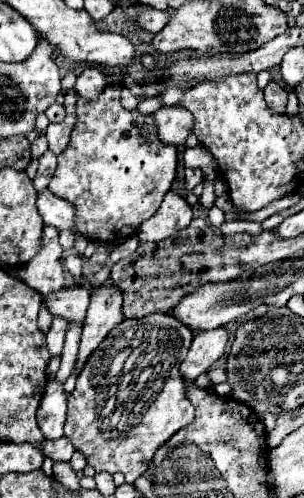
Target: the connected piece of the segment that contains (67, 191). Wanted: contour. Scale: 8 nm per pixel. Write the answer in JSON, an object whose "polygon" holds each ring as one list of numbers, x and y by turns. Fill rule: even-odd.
{"polygon":[[108,86,96,100,78,100,78,122,68,148,58,156,58,168,48,188,62,200,76,206,76,228,96,242,120,242,140,228,144,220,156,214,164,194,170,190,176,176,176,148,164,146,156,134,152,116,142,116,136,110,128,112,120,104,122,86]]}

